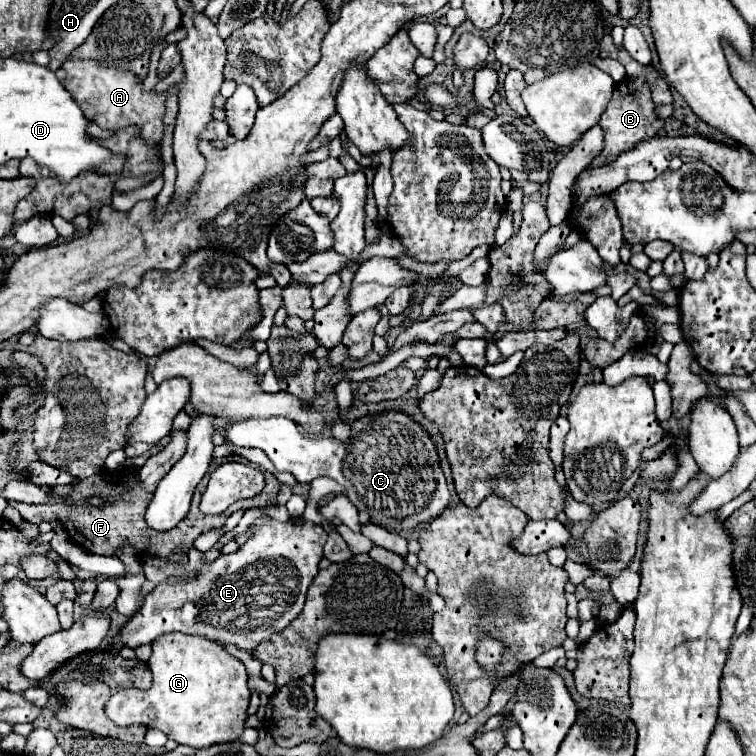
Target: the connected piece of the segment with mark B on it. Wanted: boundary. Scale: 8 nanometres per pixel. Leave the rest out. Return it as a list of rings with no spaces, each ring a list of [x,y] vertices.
[[[623,78],[617,86],[615,86],[615,92],[613,92],[613,98],[607,106],[607,110],[603,112],[599,124],[603,124],[603,132],[605,132],[605,148],[601,150],[601,154],[597,154],[593,158],[593,162],[589,164],[589,168],[599,168],[599,166],[607,166],[611,162],[617,160],[617,156],[651,138],[651,136],[657,136],[659,130],[663,130],[663,120],[659,120],[655,114],[653,114],[653,100],[649,96],[649,90],[647,90],[647,84],[643,80],[631,80],[631,78]]]

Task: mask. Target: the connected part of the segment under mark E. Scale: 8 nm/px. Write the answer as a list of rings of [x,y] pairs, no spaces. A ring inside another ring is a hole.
[[[257,518],[249,526],[249,532],[251,534],[247,542],[241,544],[237,552],[219,554],[213,562],[203,562],[203,568],[197,572],[197,576],[179,582],[157,584],[155,590],[145,596],[141,610],[121,628],[119,636],[111,640],[109,648],[113,654],[117,654],[121,646],[137,648],[141,644],[151,644],[159,636],[171,632],[203,636],[225,646],[237,646],[239,650],[253,650],[259,642],[271,638],[277,632],[283,632],[303,610],[307,588],[319,572],[319,560],[323,558],[327,532],[323,526],[307,520],[279,522],[273,518]]]

